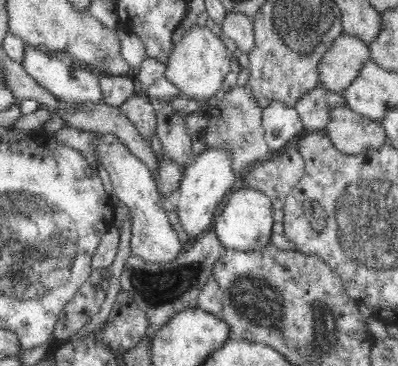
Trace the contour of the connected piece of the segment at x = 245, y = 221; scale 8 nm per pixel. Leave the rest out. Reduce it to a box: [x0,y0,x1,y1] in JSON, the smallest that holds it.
[214,186,273,251]

